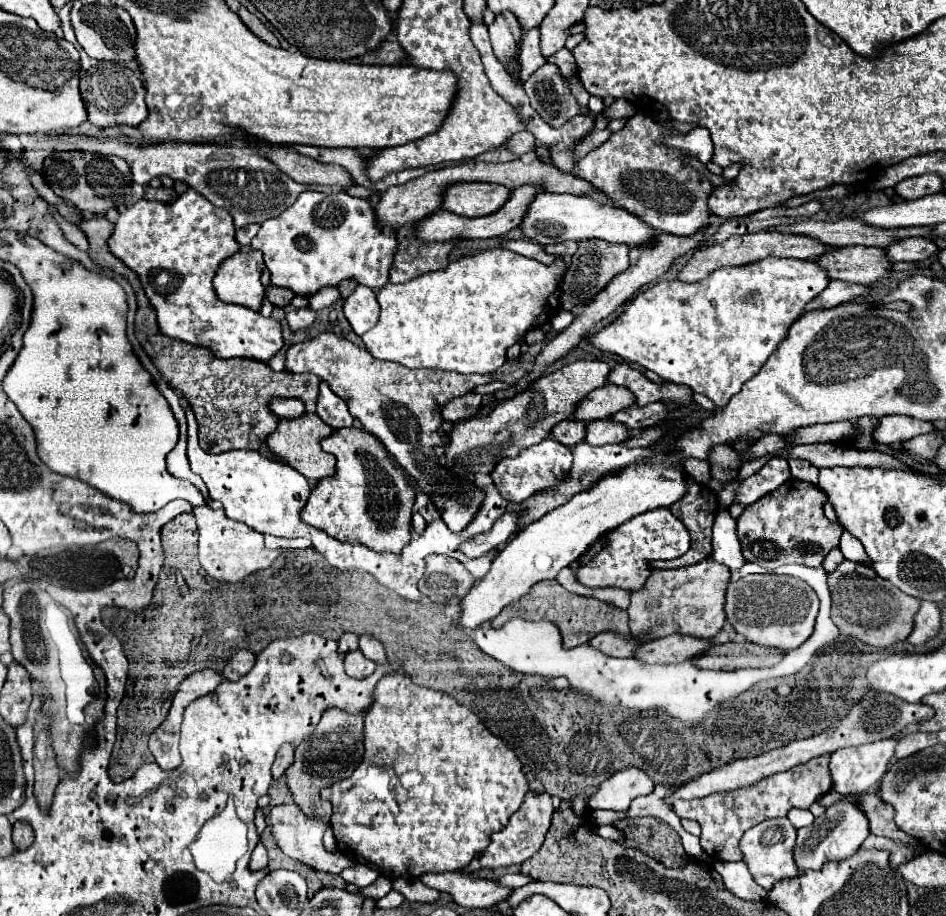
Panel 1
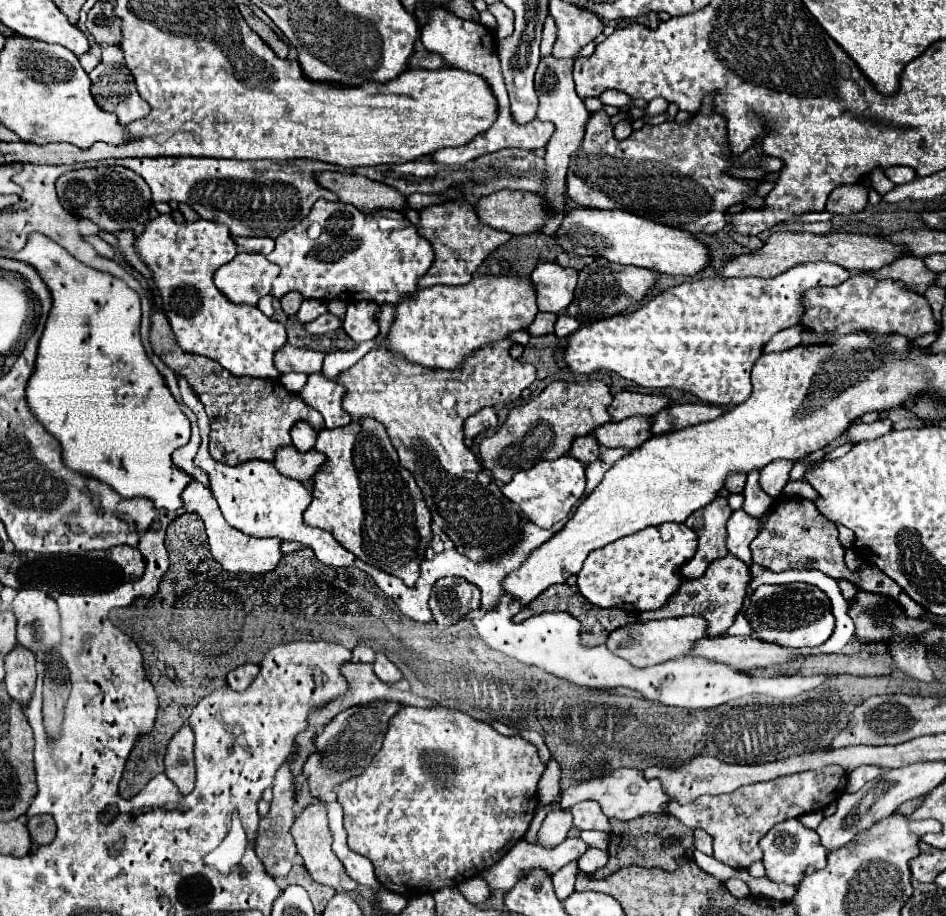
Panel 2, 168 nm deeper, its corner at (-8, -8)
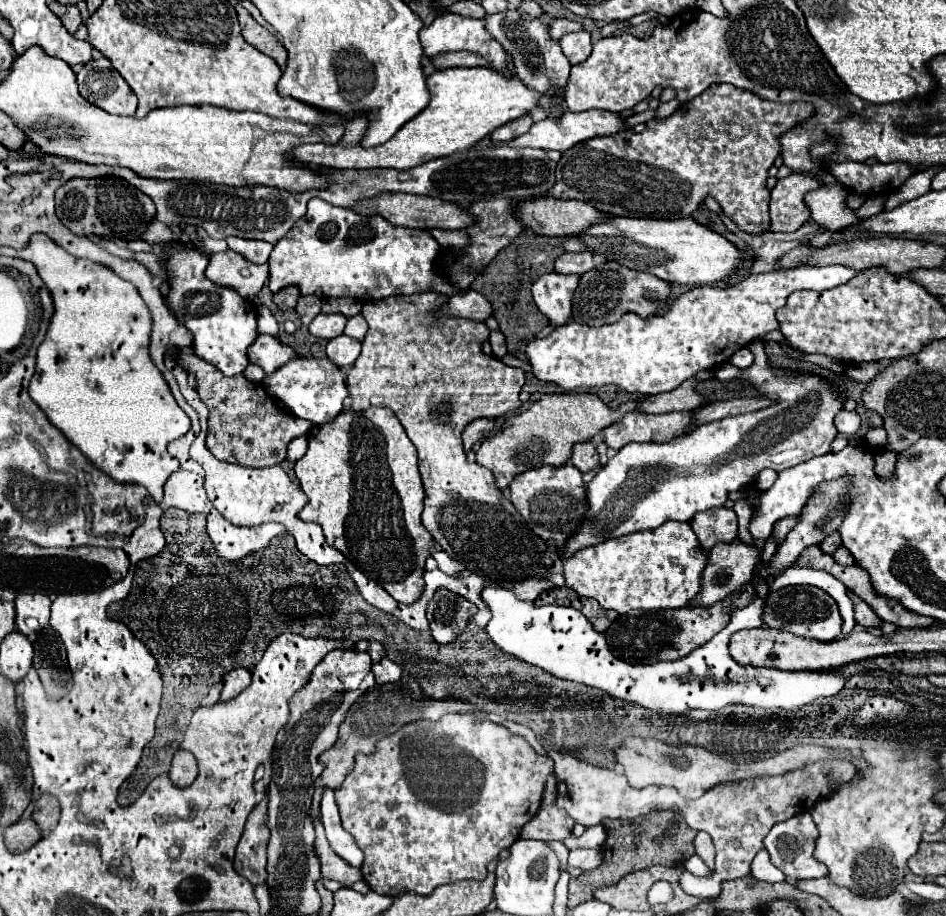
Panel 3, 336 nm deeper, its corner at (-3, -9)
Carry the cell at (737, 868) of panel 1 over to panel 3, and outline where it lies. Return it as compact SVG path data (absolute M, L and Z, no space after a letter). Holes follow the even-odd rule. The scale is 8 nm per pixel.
M764 849L752 861L752 877L758 879L758 881L766 881L766 883L778 883L778 881L784 881L786 879L782 875L782 871L778 871L770 863L770 857L768 857L768 853Z

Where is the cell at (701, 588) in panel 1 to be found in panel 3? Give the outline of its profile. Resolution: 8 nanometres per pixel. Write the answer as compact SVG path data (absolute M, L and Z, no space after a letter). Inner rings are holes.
M718 543L712 551L710 551L710 557L708 557L708 563L702 571L702 587L700 587L700 593L688 603L688 607L692 605L714 605L714 603L720 603L724 601L726 597L742 591L742 587L746 583L752 581L752 575L754 575L754 569L756 565L760 563L760 549L758 547L748 547L744 543Z

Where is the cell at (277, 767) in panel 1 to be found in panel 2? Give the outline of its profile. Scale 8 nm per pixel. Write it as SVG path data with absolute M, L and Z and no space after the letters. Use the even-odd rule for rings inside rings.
M283 764L273 780L273 800L269 806L267 816L263 816L259 820L259 828L257 828L257 840L255 840L255 854L261 858L267 874L271 878L277 876L287 876L291 866L293 866L293 858L297 854L293 836L291 836L291 826L293 826L293 796L291 796L291 772L289 766Z

